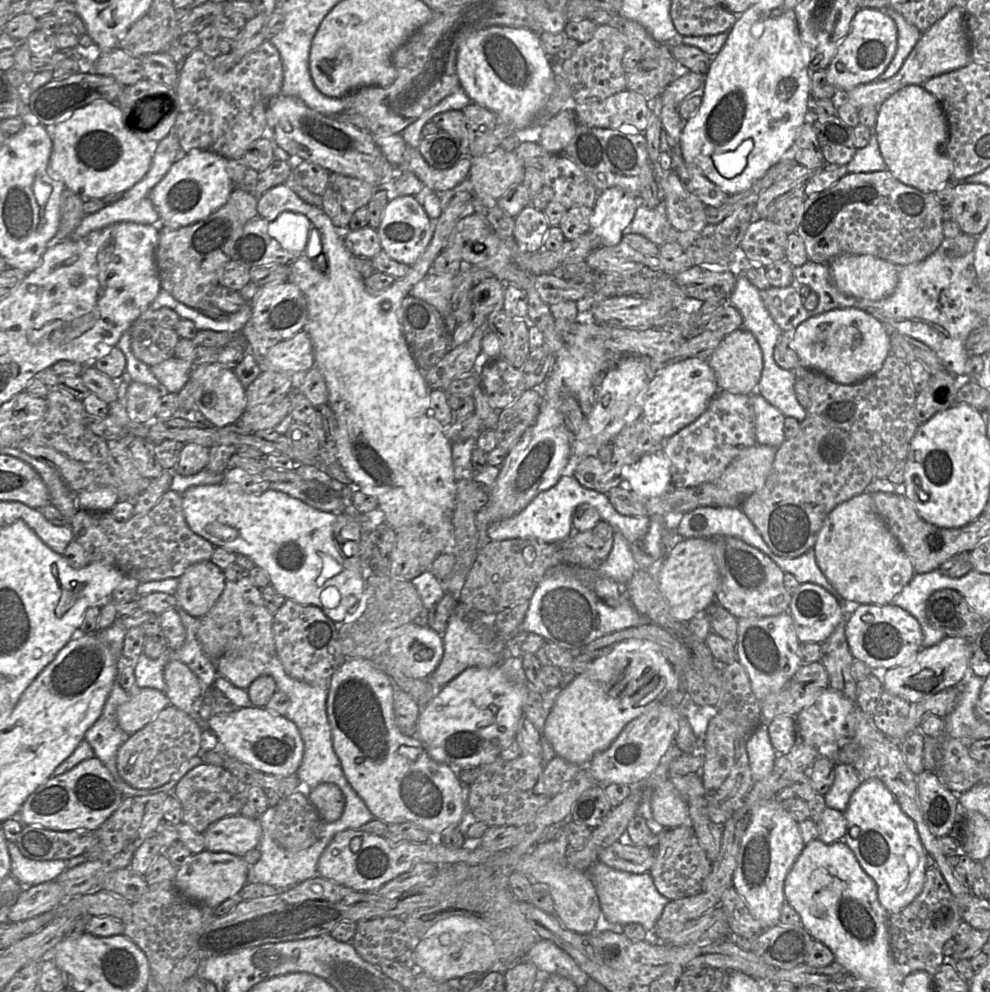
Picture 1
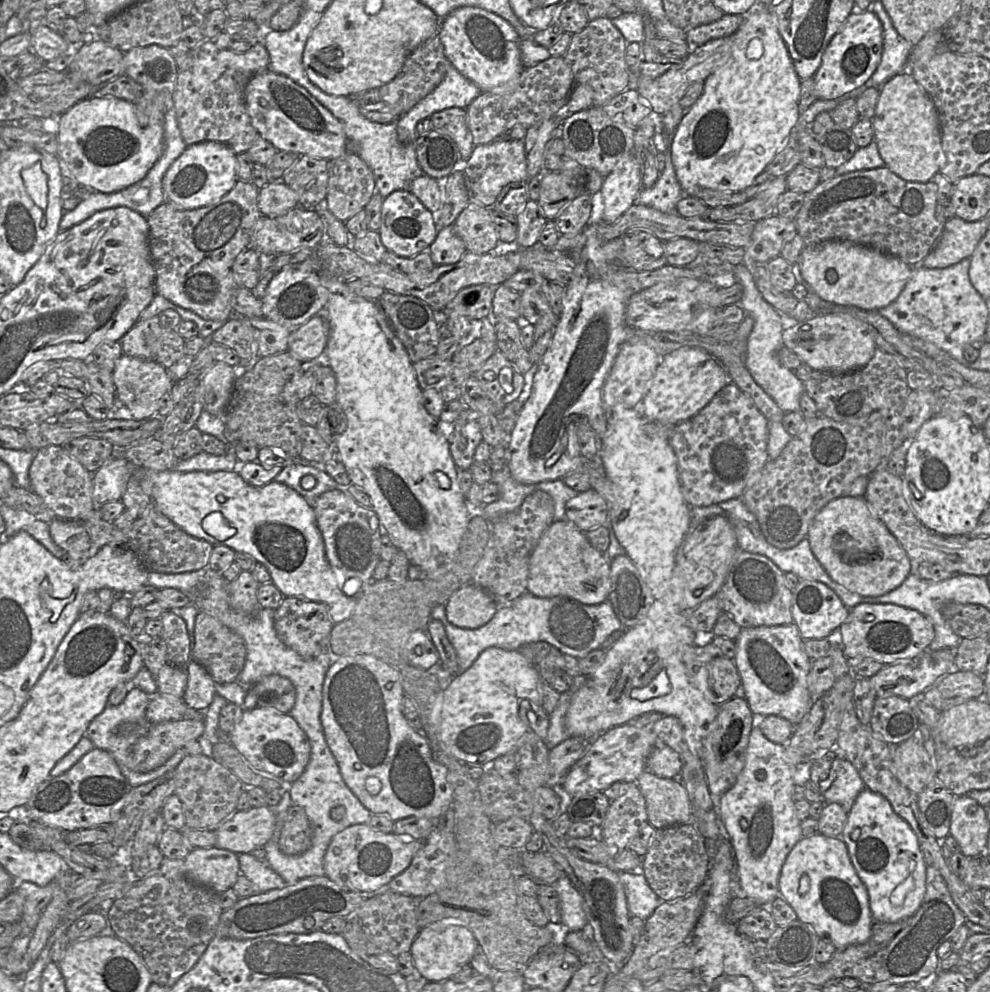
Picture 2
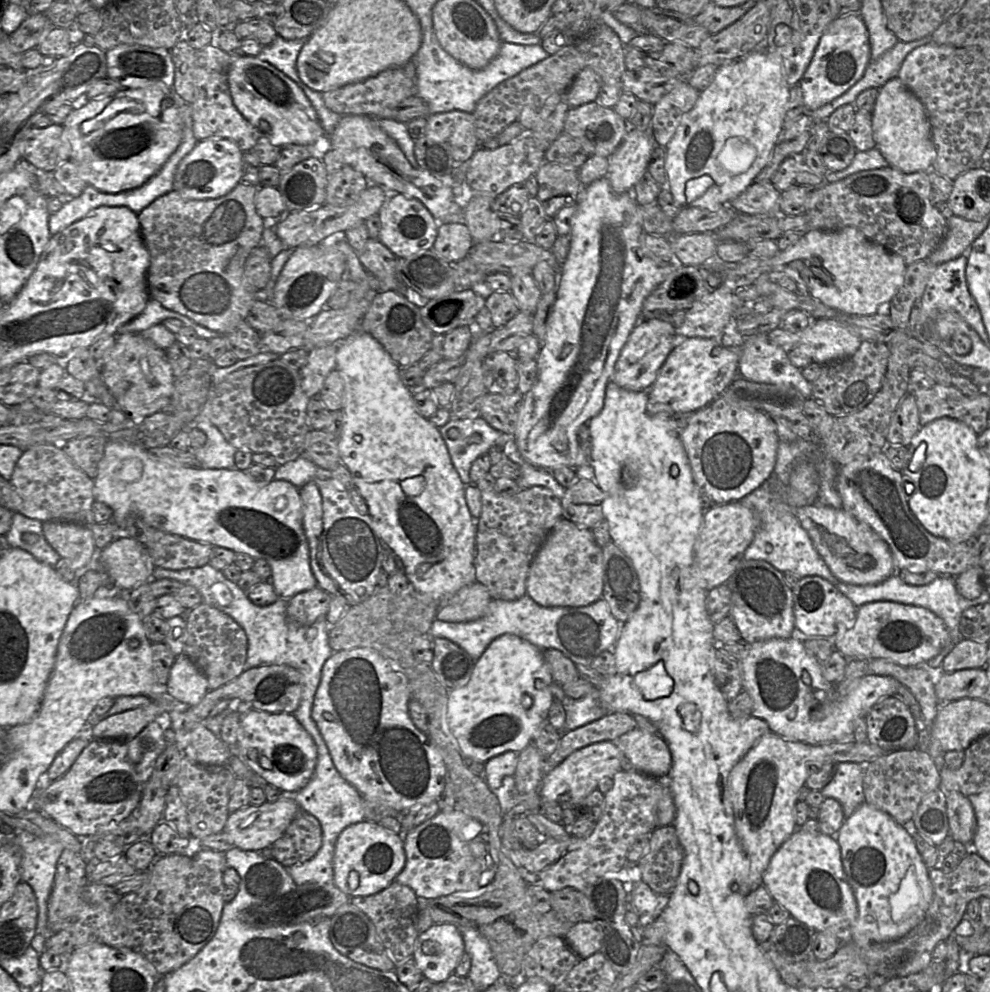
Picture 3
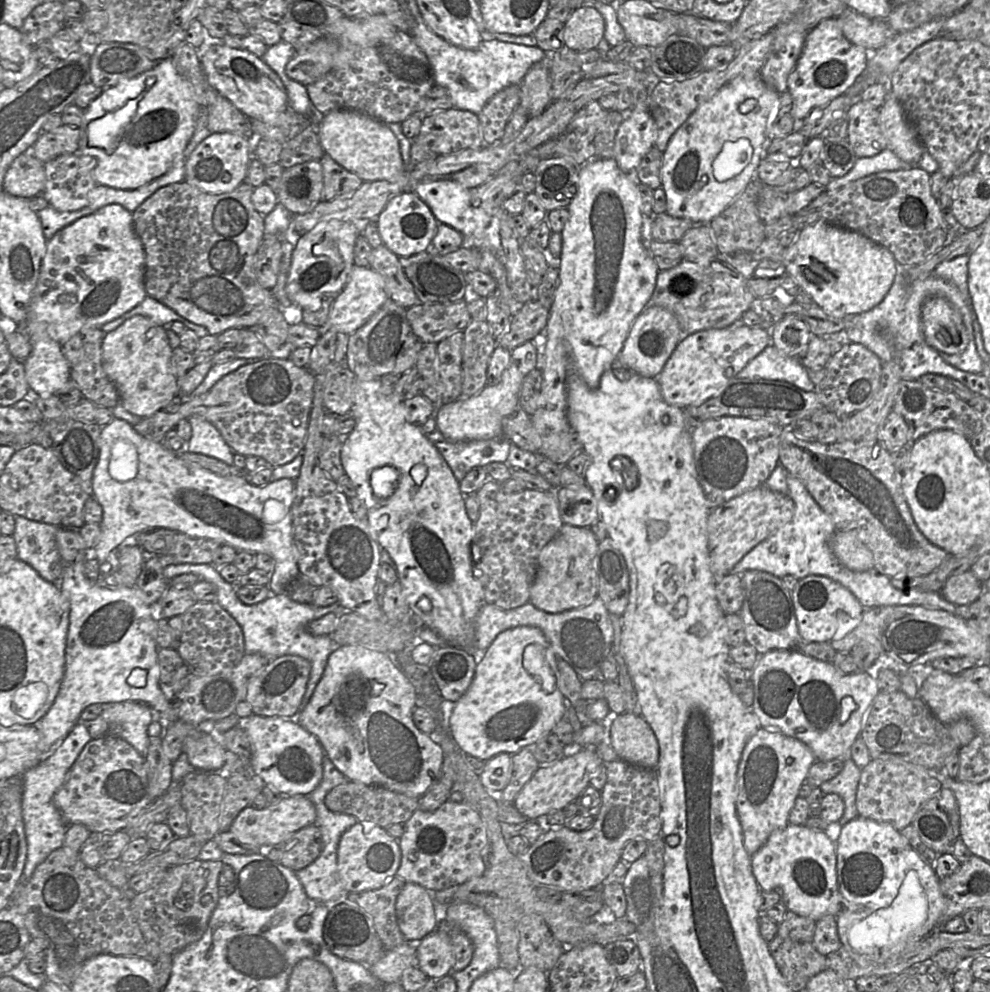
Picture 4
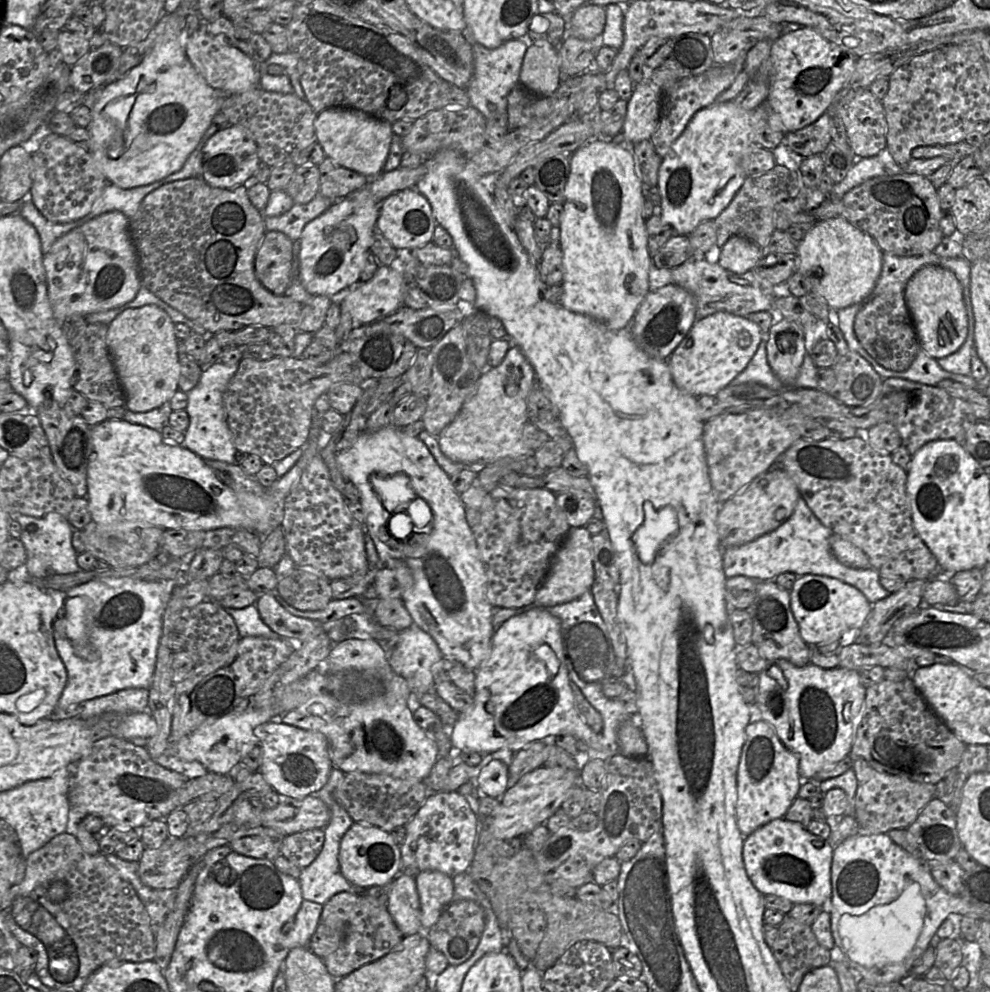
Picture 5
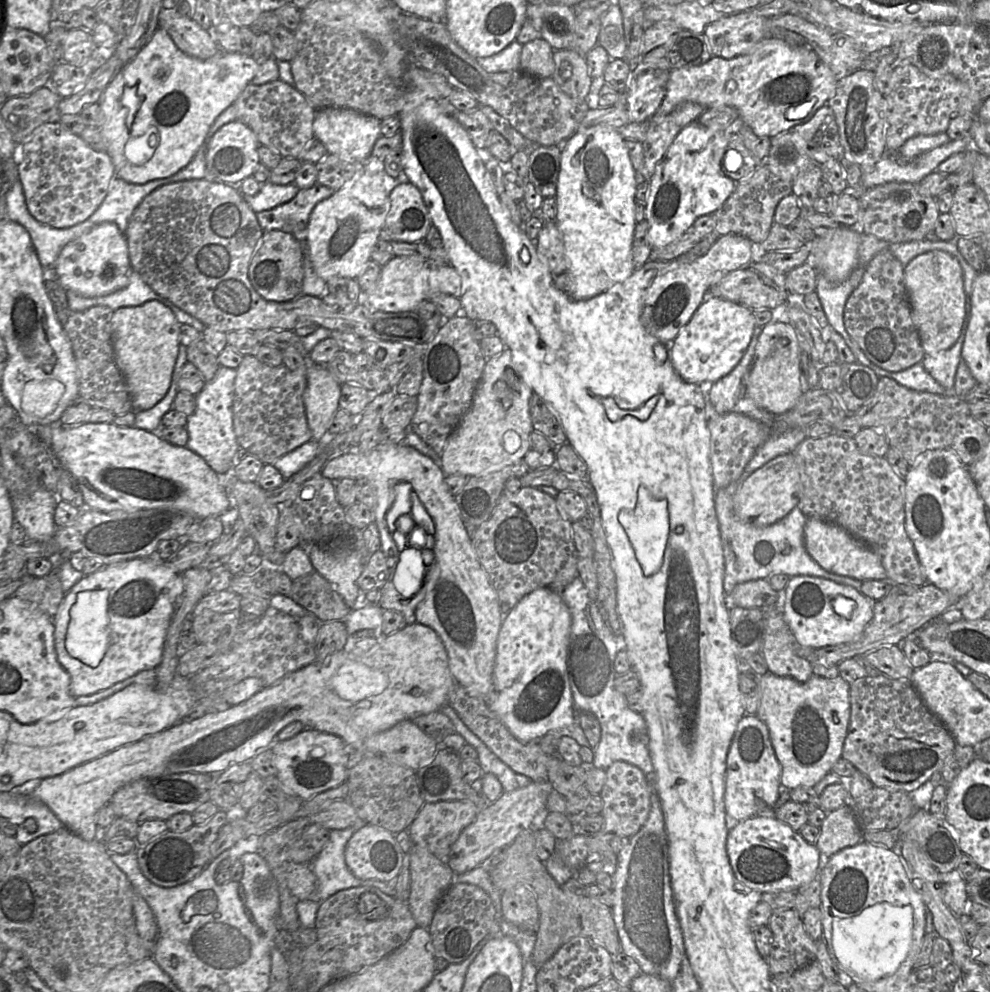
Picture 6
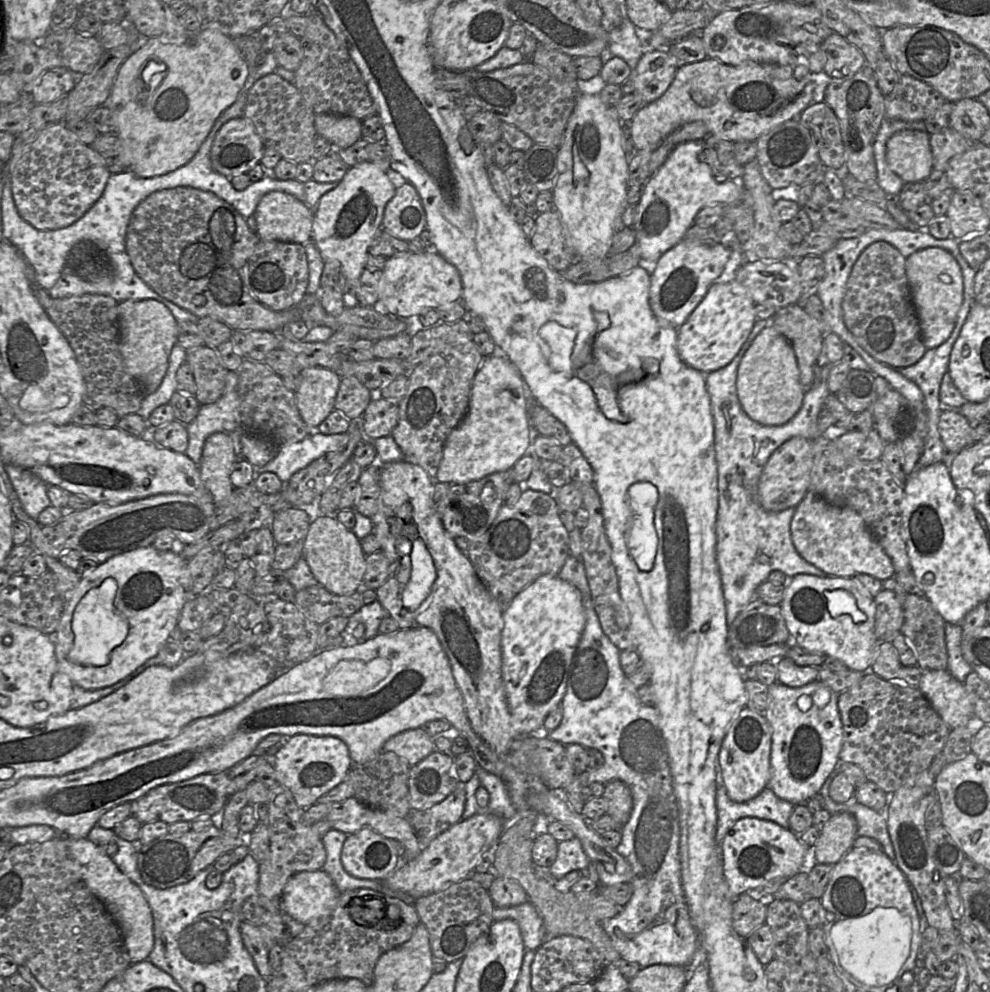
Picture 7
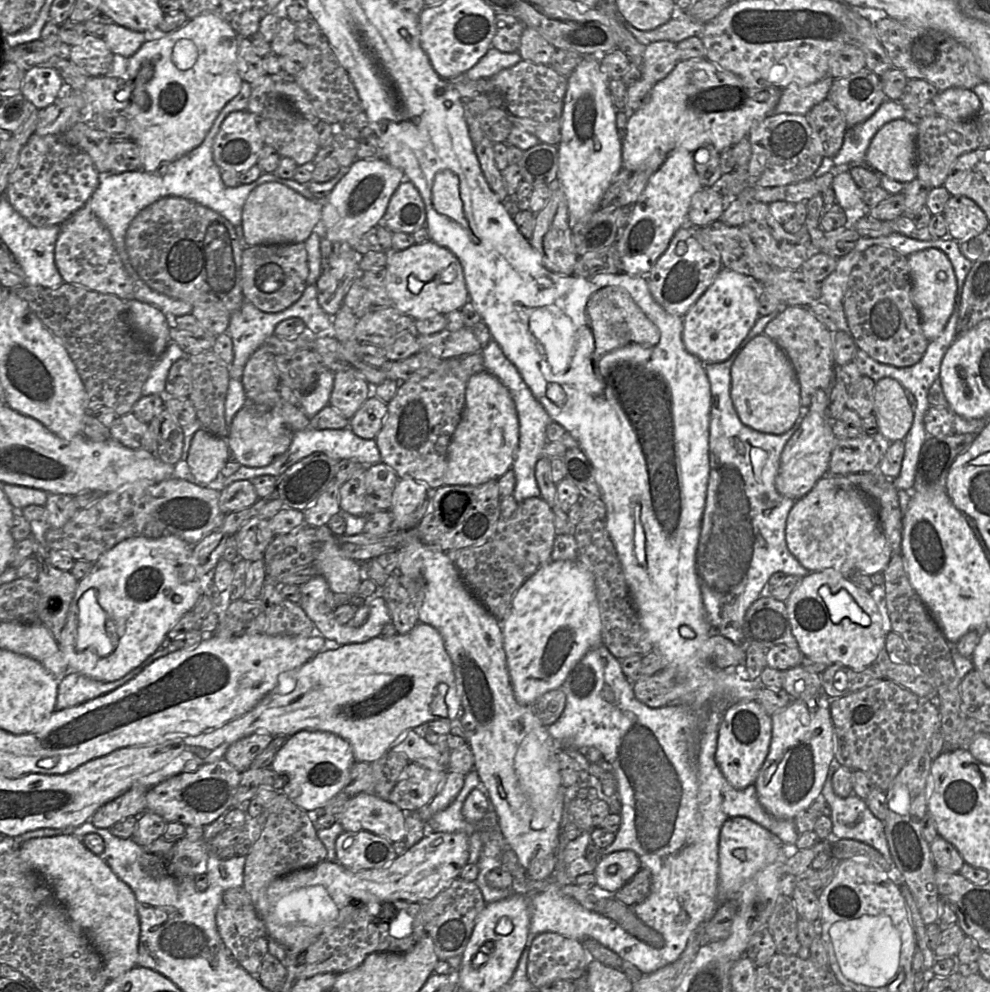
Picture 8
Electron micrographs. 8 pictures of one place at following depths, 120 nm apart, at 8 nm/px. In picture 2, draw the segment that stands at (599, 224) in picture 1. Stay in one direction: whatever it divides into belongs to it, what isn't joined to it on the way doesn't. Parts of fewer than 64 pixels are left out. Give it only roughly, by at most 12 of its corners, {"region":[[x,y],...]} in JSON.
{"region":[[631,154],[593,196],[592,222],[618,220],[634,204],[640,165]]}

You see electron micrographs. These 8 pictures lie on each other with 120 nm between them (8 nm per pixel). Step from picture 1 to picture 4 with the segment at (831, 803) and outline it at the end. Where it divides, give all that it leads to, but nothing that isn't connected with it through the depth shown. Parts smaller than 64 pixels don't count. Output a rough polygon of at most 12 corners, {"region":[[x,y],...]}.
{"region":[[850,758],[839,774],[819,786],[843,799],[841,826],[858,817],[862,770]]}

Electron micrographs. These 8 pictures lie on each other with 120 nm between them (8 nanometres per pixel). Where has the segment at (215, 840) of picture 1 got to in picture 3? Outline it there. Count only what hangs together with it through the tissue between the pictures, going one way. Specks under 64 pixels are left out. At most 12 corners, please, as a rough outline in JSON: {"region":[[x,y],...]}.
{"region":[[292,798],[229,814],[233,847],[259,852],[281,837],[300,807]]}

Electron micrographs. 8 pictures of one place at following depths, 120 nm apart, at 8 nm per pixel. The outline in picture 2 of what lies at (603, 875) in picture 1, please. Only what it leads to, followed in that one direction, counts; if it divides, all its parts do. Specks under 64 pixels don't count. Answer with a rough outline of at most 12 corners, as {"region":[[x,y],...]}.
{"region":[[637,870],[620,872],[631,916],[646,921],[664,902]]}

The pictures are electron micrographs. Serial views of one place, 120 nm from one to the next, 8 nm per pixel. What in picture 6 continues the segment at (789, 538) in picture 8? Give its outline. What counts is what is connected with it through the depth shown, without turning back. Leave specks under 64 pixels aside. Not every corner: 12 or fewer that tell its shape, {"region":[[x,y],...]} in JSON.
{"region":[[807,517],[804,544],[824,570],[888,580],[880,557],[842,527]]}

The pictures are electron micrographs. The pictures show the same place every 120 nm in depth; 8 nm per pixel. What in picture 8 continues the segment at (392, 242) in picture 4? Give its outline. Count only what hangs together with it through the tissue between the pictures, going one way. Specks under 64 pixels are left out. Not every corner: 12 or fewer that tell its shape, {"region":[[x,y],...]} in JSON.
{"region":[[408,180],[390,198],[382,224],[413,234],[426,224],[426,208]]}

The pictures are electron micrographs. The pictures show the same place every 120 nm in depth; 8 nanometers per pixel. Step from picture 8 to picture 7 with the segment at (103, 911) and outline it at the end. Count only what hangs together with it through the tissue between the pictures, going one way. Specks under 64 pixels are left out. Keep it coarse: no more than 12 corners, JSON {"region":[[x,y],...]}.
{"region":[[68,840],[84,883],[119,926],[131,963],[153,949],[142,891],[99,845]]}

